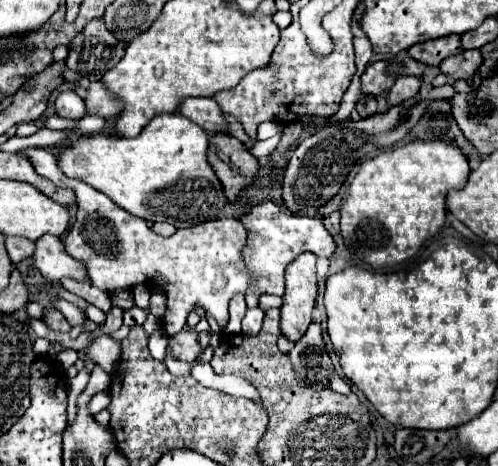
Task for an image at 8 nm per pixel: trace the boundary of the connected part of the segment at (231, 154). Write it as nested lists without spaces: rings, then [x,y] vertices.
[[[210,136],[208,160],[220,178],[228,200],[236,200],[260,172],[260,162],[234,136]]]

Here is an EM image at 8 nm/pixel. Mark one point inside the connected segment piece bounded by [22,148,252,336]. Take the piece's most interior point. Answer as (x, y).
(202, 266)

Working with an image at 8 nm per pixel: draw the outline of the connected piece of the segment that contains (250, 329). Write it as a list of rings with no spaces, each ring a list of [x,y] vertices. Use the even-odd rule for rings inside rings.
[[[248,308],[244,320],[242,320],[242,334],[246,336],[256,336],[262,328],[262,318],[264,318],[264,310],[260,308]]]

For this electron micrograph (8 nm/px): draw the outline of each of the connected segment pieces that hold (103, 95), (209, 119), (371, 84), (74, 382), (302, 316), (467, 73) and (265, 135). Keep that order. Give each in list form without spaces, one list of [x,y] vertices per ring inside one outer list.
[[[100,82],[90,84],[84,102],[86,102],[86,114],[102,116],[104,120],[114,118],[120,112],[120,102],[112,94],[108,94],[104,84]]]
[[[212,98],[184,100],[184,104],[180,106],[180,114],[196,122],[208,134],[228,134],[228,122],[224,120],[220,106]]]
[[[406,52],[396,54],[390,60],[378,60],[368,64],[366,72],[362,74],[362,94],[372,94],[376,98],[384,98],[388,86],[392,86],[402,76],[416,76],[424,80],[426,64],[416,62]]]
[[[80,370],[72,380],[68,380],[68,424],[76,418],[78,414],[78,406],[76,406],[76,400],[78,396],[82,394],[82,390],[86,388],[88,384],[88,376],[90,376],[90,370]]]
[[[300,254],[286,268],[286,294],[280,308],[280,330],[292,342],[298,342],[310,322],[316,304],[316,256]]]
[[[464,50],[460,54],[448,56],[440,64],[440,70],[444,74],[448,74],[452,82],[456,82],[456,80],[468,80],[468,78],[472,78],[472,74],[480,68],[480,64],[482,64],[480,50]]]
[[[265,121],[261,123],[257,130],[257,140],[263,141],[282,131],[282,125],[274,121]]]

